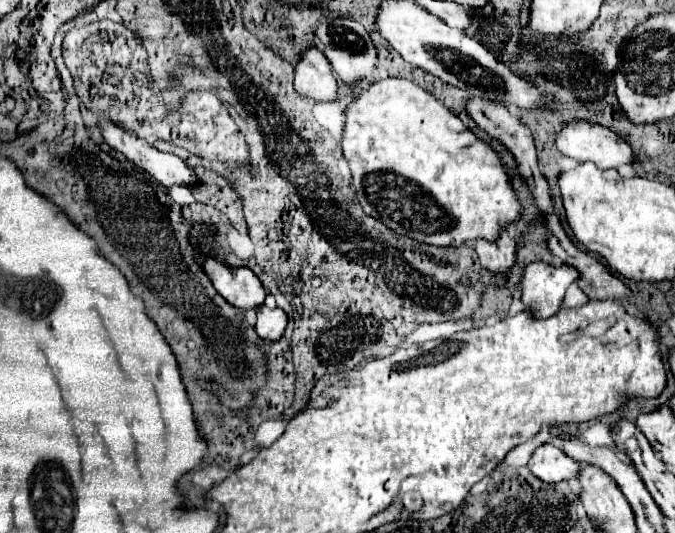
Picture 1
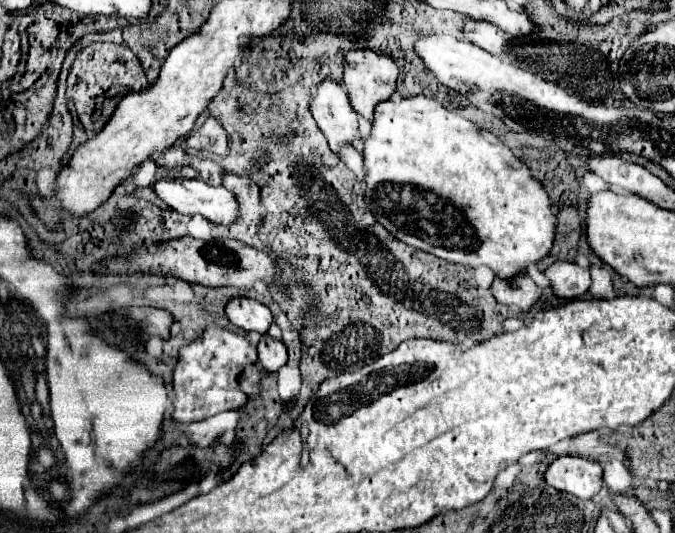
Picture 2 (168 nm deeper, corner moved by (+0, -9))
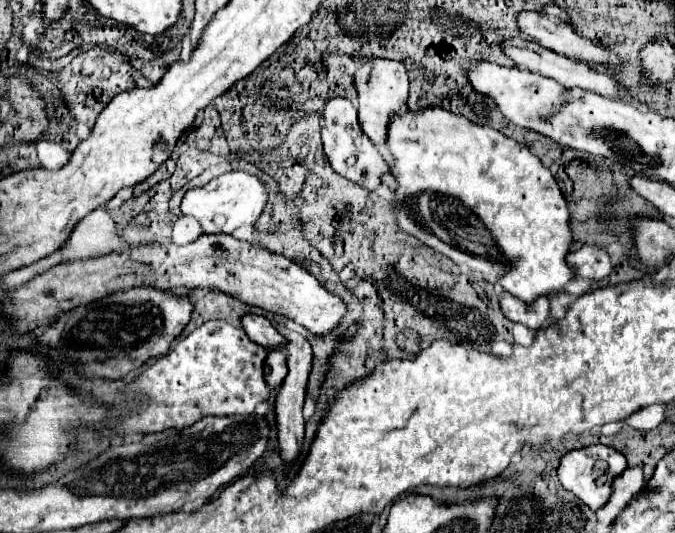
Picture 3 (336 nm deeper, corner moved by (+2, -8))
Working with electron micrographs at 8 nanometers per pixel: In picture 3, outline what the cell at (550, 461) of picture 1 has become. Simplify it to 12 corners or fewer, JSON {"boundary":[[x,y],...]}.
{"boundary":[[606,445],[564,455],[558,479],[592,511],[626,457]]}

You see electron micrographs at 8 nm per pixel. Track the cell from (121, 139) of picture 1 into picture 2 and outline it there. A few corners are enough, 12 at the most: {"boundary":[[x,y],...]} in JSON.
{"boundary":[[160,178],[150,188],[176,212],[236,220],[236,200],[204,180]]}

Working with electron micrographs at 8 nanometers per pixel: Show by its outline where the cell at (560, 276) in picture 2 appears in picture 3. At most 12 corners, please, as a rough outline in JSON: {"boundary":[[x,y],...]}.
{"boundary":[[584,245],[568,255],[576,277],[594,281],[614,269],[606,249]]}

